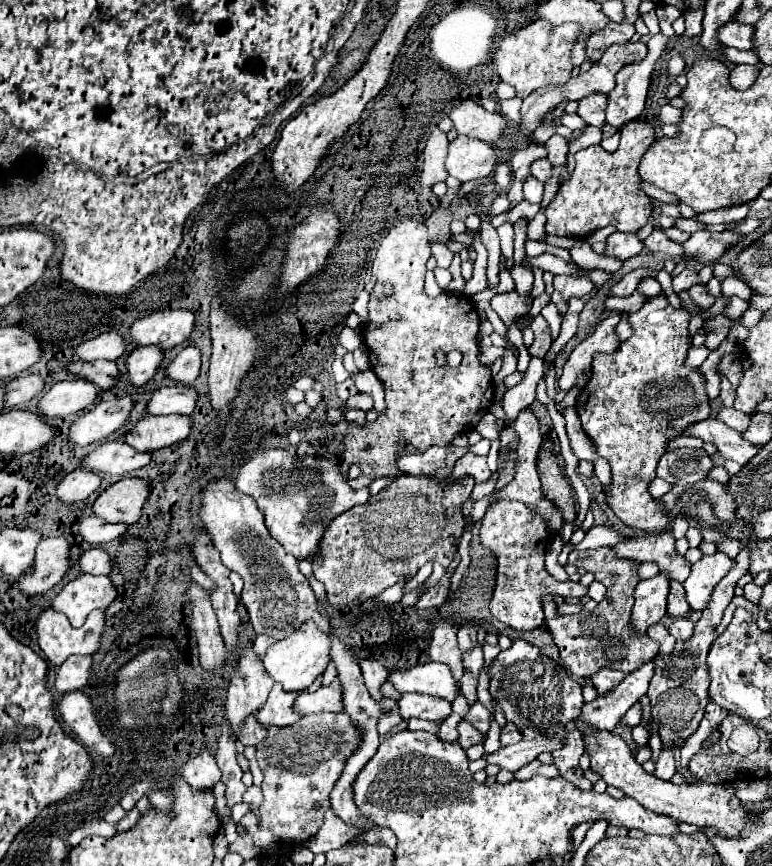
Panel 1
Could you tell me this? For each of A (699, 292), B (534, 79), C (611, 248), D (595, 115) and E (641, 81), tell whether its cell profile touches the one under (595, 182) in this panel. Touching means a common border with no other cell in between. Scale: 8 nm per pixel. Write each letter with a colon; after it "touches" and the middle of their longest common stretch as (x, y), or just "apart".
A: apart
B: apart
C: touches (625, 231)
D: apart
E: touches (627, 122)

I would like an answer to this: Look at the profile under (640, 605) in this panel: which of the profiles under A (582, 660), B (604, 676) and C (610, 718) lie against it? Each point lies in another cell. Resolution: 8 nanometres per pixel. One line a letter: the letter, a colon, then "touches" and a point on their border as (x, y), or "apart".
A: touches (631, 612)
B: apart
C: apart

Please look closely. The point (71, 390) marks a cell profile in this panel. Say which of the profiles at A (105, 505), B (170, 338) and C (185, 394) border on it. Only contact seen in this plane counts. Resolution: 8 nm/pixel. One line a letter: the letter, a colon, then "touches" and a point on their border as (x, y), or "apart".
A: apart
B: apart
C: apart

